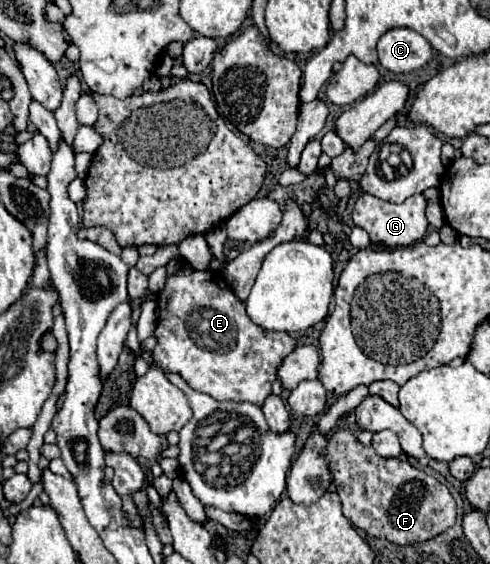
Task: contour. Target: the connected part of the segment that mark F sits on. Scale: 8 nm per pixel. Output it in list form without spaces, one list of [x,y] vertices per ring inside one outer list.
[[[348,429],[338,431],[330,437],[324,455],[332,469],[332,481],[334,481],[336,493],[342,499],[344,517],[348,517],[354,527],[366,531],[368,535],[378,539],[388,539],[390,543],[396,543],[396,545],[410,545],[410,543],[422,543],[422,541],[434,539],[436,535],[444,533],[456,523],[456,501],[450,495],[446,485],[426,475],[424,471],[412,467],[408,461],[382,459],[372,447],[360,445],[358,439]]]

